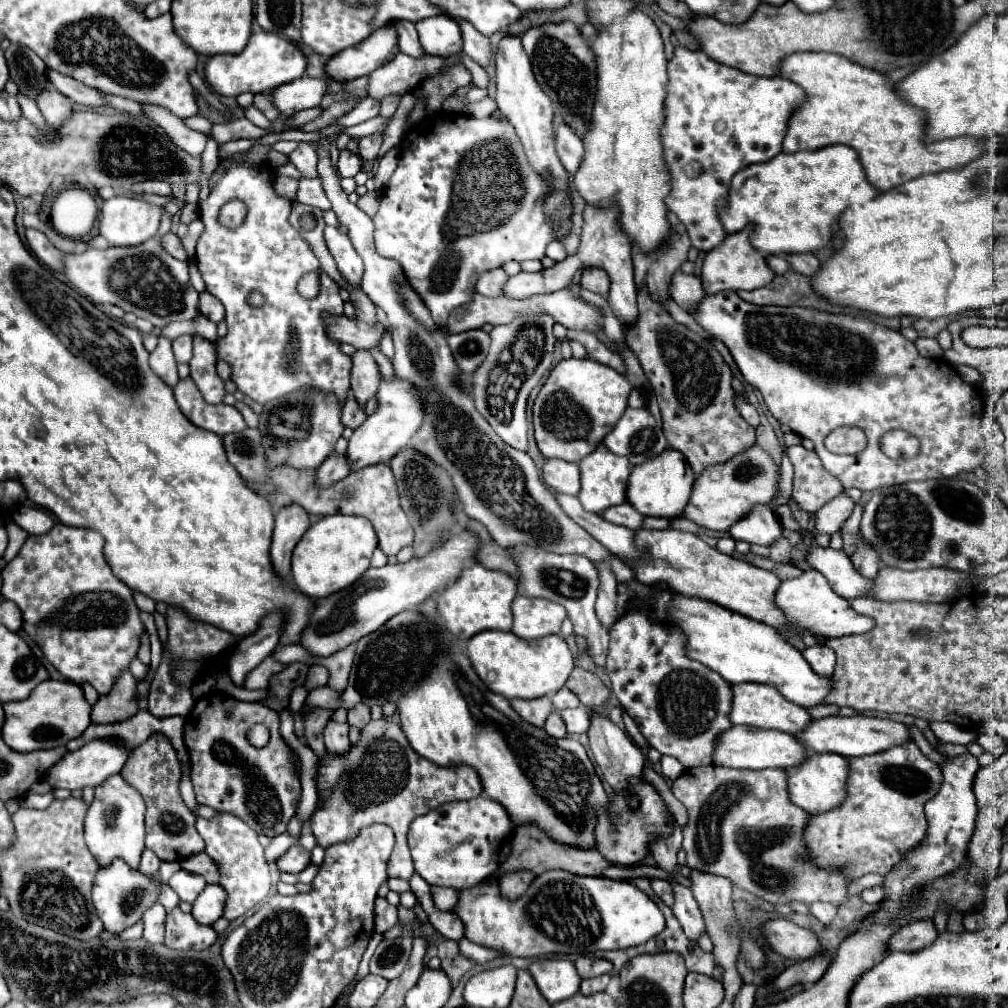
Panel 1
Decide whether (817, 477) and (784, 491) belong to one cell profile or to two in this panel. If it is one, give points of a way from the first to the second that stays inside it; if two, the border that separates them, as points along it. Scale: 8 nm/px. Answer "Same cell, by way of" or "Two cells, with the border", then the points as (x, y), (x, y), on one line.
Two cells, with the border (786, 451), (786, 454), (788, 454), (788, 458), (790, 458), (790, 462), (792, 462), (792, 466), (794, 466), (792, 499)

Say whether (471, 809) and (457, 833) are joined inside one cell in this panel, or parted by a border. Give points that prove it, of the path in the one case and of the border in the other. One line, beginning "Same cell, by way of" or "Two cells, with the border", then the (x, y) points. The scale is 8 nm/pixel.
Same cell, by way of (468, 827), (458, 836)

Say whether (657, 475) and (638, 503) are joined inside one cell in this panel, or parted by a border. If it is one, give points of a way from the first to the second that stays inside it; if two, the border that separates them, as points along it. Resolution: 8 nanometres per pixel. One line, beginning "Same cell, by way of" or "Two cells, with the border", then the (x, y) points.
Same cell, by way of (653, 490)

